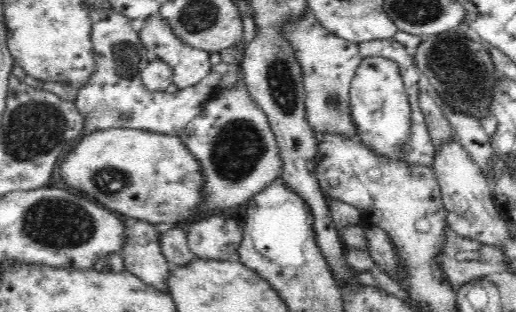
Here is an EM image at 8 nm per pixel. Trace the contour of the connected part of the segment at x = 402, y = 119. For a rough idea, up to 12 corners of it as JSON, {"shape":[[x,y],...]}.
{"shape":[[362,59],[350,88],[360,141],[399,160],[412,109],[398,65]]}

